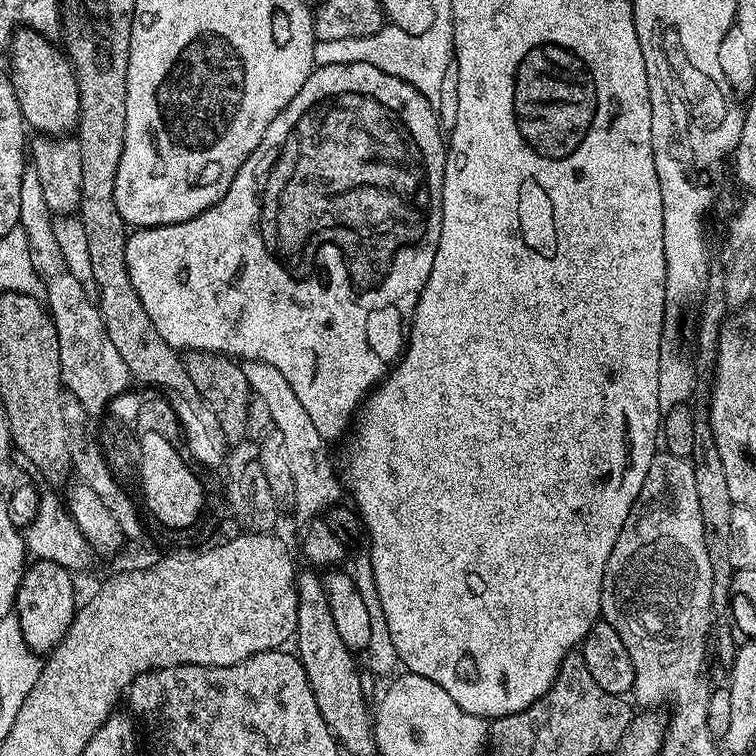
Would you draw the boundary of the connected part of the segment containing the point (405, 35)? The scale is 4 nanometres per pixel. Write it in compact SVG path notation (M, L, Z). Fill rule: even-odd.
M448 18L433 20L432 25L417 36L402 30L396 24L389 23L369 36L317 41L312 51L313 63L319 67L366 62L370 66L378 66L378 70L386 74L397 76L408 84L413 84L425 98L433 102L440 99L442 77L445 75L446 66L453 58L452 21Z

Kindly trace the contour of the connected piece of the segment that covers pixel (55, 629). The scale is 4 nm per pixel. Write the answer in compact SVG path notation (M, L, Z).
M36 560L29 563L24 569L24 576L20 579L20 585L16 591L14 614L20 620L20 629L28 647L37 654L47 654L60 643L66 634L68 627L72 625L72 619L76 617L78 599L76 600L76 588L72 585L73 573L56 565L54 562Z

